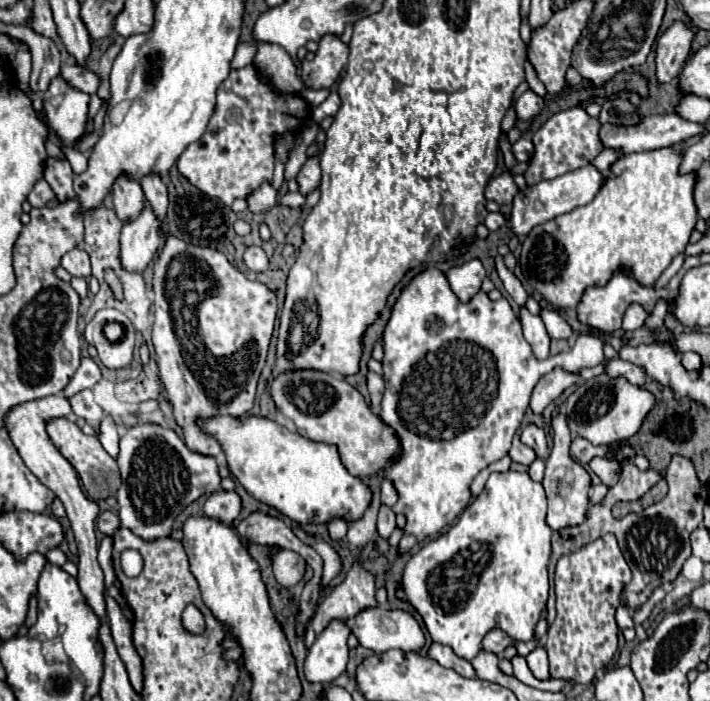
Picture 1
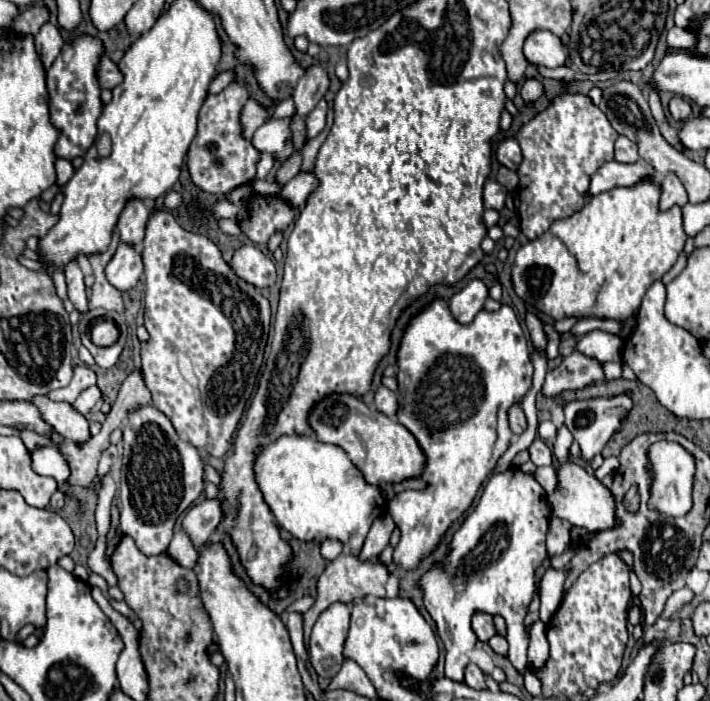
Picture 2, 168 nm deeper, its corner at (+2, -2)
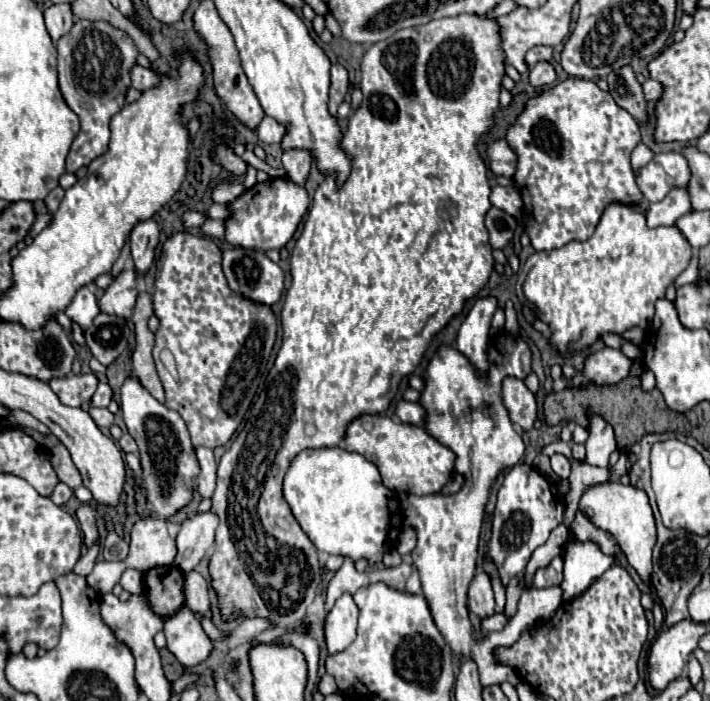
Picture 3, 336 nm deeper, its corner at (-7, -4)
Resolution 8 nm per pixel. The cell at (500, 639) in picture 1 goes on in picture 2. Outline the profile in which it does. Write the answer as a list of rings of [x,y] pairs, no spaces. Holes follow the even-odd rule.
[[[474,614],[474,618],[472,618],[472,630],[476,632],[476,636],[478,636],[480,642],[488,642],[496,634],[494,618],[490,614]]]

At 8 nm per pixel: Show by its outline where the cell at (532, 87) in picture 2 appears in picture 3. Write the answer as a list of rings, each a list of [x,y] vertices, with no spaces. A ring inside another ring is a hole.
[[[537,62],[531,70],[529,70],[529,80],[535,88],[541,88],[541,86],[549,86],[555,82],[555,70],[549,62]]]

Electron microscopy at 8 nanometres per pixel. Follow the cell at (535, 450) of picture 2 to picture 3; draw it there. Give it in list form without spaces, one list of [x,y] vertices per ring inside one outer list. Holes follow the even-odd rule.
[[[553,454],[551,456],[551,466],[553,466],[553,472],[559,478],[569,478],[569,460],[563,454]]]

